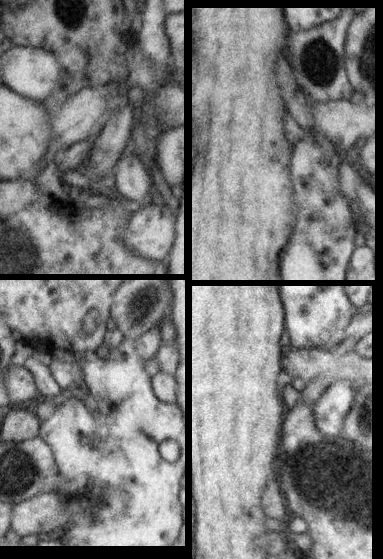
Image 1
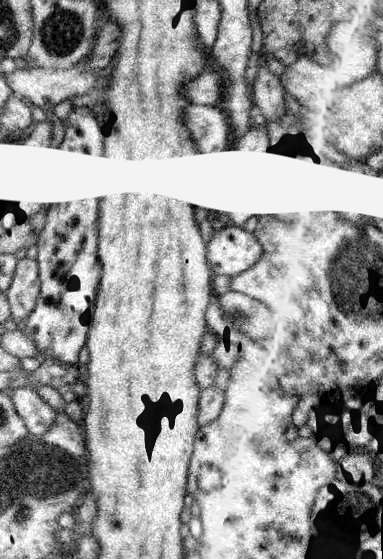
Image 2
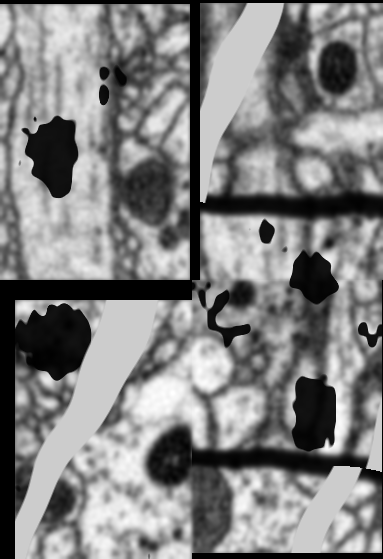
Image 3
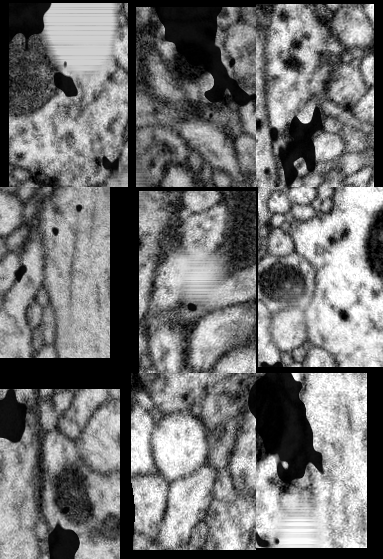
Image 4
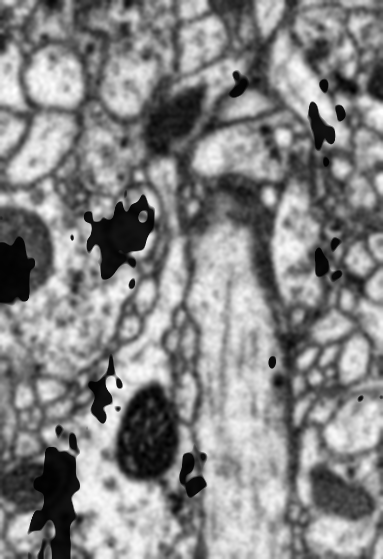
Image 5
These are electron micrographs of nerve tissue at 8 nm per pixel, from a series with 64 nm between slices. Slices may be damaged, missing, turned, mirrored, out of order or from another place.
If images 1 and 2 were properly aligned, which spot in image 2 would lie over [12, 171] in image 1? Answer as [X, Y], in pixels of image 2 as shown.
[354, 154]

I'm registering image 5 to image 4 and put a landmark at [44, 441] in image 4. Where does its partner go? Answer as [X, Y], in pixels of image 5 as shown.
[298, 429]

